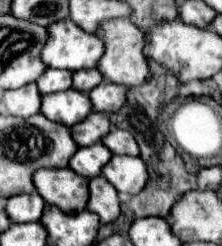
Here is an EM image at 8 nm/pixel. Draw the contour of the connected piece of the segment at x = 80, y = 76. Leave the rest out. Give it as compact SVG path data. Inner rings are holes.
M97 68L73 72L73 88L75 88L75 90L91 92L95 86L101 84L101 80L103 80L103 76L101 76L101 72L99 72Z

